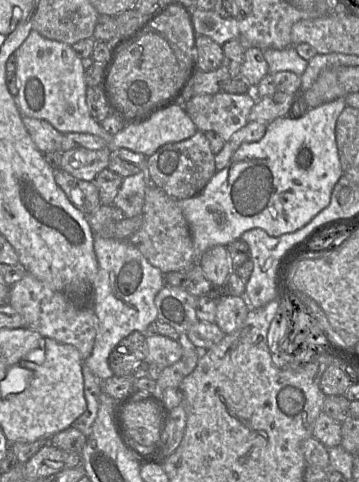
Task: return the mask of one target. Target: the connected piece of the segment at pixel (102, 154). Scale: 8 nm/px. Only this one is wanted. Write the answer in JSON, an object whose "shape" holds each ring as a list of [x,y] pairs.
{"shape":[[[109,145],[100,150],[74,148],[62,152],[60,168],[77,179],[94,181],[98,173],[108,167],[110,154]]]}

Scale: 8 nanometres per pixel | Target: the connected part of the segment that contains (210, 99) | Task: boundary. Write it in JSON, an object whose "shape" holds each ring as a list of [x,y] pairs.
{"shape":[[[218,92],[192,96],[183,104],[186,113],[201,132],[213,131],[226,142],[245,126],[256,103],[253,93]]]}

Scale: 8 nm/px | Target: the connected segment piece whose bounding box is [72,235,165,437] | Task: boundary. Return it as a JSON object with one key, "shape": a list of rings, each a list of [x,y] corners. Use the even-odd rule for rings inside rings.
{"shape":[[[94,235],[94,251],[98,272],[92,290],[87,295],[87,303],[93,304],[93,310],[98,317],[98,331],[93,352],[83,361],[82,366],[87,409],[72,424],[86,437],[91,435],[98,414],[101,381],[114,376],[109,365],[111,352],[132,332],[148,333],[151,325],[157,320],[155,297],[165,286],[165,274],[151,265],[128,240]]]}

